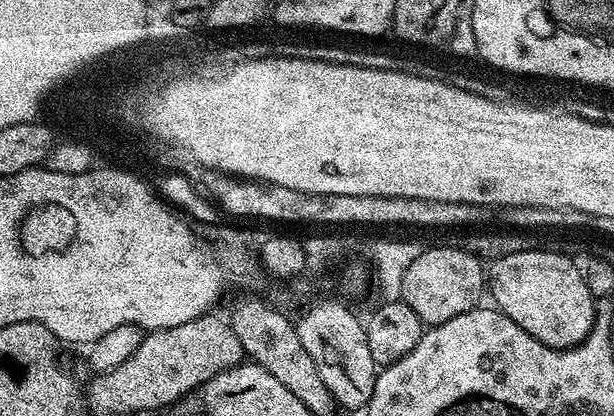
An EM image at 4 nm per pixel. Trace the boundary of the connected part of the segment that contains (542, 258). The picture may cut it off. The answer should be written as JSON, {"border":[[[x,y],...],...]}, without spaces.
{"border":[[[531,250],[519,251],[517,254],[509,254],[504,257],[494,258],[489,265],[489,297],[493,300],[494,308],[500,313],[504,313],[509,319],[513,319],[513,323],[517,323],[517,327],[521,327],[529,335],[533,335],[543,345],[548,345],[551,349],[571,349],[575,345],[581,344],[587,338],[593,323],[595,322],[595,302],[596,298],[592,297],[589,287],[585,287],[585,279],[581,279],[581,275],[577,271],[574,260],[570,256],[561,253],[554,253],[547,250]]]}

